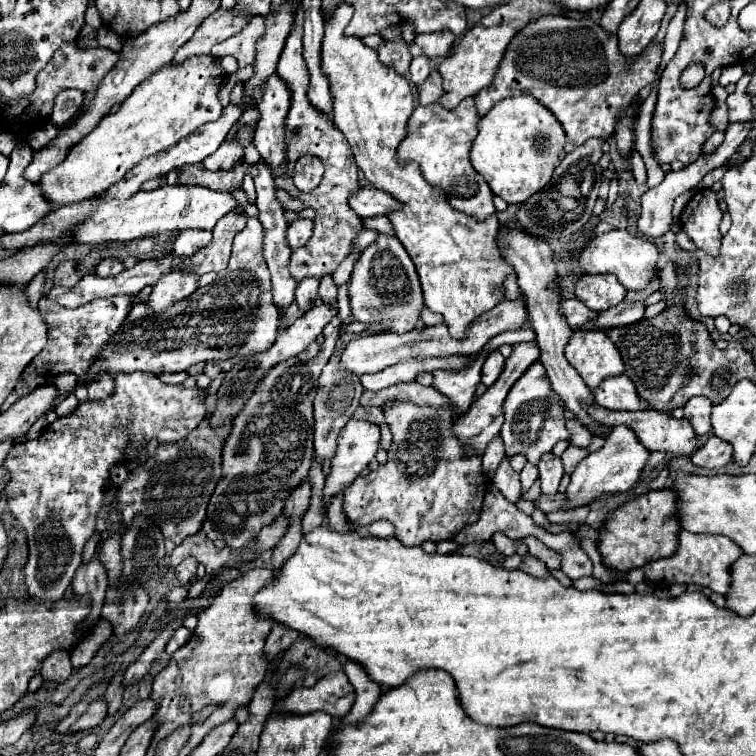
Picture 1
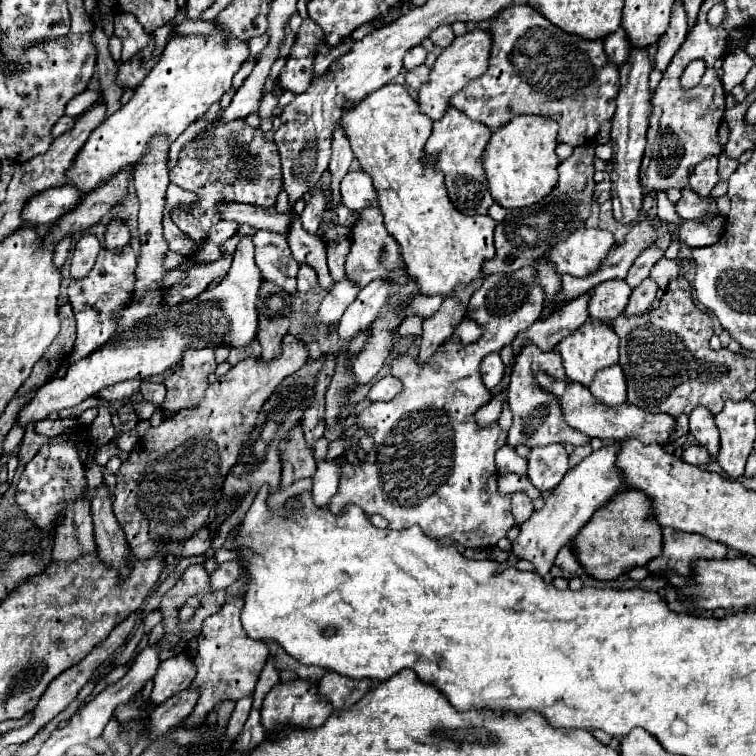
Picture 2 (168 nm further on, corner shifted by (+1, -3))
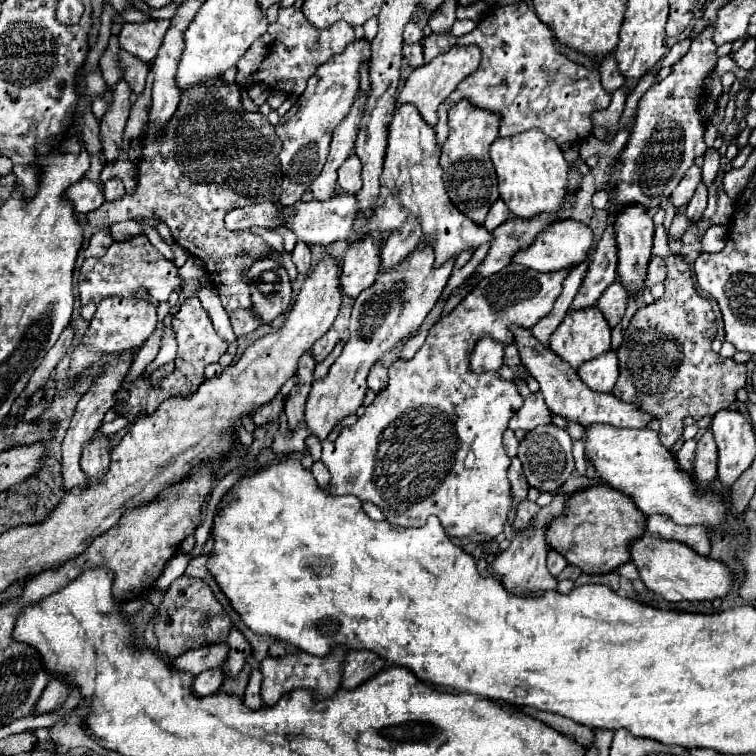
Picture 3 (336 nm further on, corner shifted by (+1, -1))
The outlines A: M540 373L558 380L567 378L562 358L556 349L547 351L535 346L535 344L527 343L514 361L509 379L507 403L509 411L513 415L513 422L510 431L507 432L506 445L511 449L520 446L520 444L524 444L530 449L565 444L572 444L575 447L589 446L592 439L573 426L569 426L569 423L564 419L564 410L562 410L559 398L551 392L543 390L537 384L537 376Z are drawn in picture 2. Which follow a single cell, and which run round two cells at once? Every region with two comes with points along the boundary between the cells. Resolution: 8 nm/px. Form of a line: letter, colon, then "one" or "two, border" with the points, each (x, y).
A: one

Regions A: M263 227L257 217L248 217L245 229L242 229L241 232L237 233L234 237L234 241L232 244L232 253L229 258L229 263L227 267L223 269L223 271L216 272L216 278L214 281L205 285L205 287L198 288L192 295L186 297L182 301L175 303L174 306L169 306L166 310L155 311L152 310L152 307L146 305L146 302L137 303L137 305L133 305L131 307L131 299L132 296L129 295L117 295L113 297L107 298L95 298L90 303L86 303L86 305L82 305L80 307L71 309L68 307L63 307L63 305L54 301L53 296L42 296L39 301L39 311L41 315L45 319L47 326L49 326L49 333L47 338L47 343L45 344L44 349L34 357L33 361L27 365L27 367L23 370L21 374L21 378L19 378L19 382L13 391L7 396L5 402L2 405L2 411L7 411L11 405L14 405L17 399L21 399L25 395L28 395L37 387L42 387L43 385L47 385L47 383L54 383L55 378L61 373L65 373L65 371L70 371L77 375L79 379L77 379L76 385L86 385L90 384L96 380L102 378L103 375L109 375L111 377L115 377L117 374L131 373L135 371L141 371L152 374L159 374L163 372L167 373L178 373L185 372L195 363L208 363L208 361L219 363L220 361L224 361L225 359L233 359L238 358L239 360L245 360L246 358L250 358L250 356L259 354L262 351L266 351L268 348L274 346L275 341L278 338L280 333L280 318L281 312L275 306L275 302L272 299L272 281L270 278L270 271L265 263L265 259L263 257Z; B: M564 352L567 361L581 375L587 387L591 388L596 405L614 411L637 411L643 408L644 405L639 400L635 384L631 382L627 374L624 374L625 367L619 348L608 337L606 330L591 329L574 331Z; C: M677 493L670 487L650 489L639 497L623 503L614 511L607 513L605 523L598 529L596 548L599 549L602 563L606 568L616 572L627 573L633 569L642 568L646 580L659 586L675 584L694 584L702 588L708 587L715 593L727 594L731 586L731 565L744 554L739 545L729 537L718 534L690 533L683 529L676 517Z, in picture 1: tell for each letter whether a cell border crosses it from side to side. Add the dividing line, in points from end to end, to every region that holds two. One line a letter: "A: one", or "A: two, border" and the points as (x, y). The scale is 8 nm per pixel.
A: two, border (131, 307), (122, 324), (93, 356), (89, 369), (79, 378)
B: two, border (623, 374), (613, 374), (606, 377), (592, 390)
C: two, border (682, 528), (676, 534), (677, 546), (670, 555), (651, 560), (641, 567)

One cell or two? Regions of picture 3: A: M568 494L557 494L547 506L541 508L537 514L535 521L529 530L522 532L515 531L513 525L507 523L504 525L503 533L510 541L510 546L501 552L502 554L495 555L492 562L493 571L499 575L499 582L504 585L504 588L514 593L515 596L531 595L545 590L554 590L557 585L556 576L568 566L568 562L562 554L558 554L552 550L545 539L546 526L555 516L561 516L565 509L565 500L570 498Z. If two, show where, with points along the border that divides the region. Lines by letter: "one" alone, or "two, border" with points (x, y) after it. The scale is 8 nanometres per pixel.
A: two, border (551, 549), (546, 555), (545, 564), (547, 570), (554, 577)

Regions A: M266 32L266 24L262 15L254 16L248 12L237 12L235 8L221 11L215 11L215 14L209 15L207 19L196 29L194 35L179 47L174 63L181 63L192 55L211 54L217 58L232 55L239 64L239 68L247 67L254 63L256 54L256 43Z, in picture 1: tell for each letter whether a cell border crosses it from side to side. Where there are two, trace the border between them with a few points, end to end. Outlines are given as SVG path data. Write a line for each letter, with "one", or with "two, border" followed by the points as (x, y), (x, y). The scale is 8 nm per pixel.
A: two, border (254, 16), (236, 33), (217, 42), (210, 49), (210, 53)

